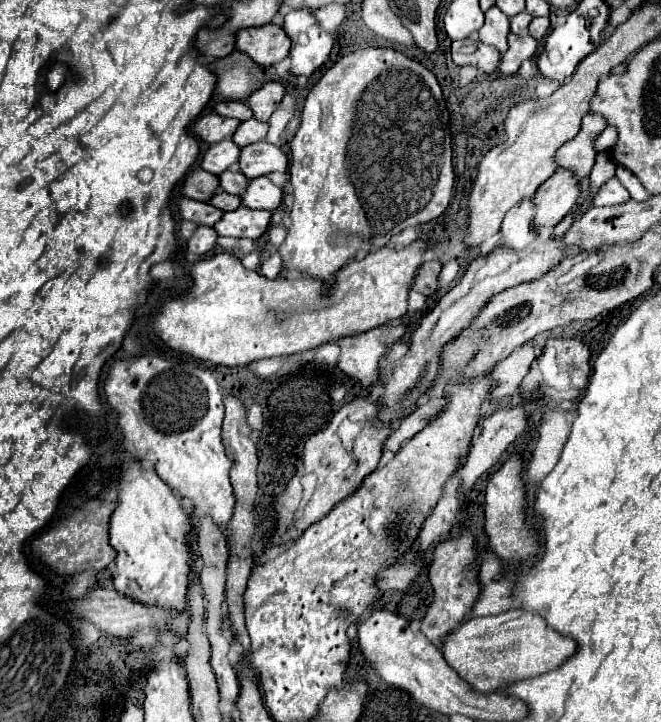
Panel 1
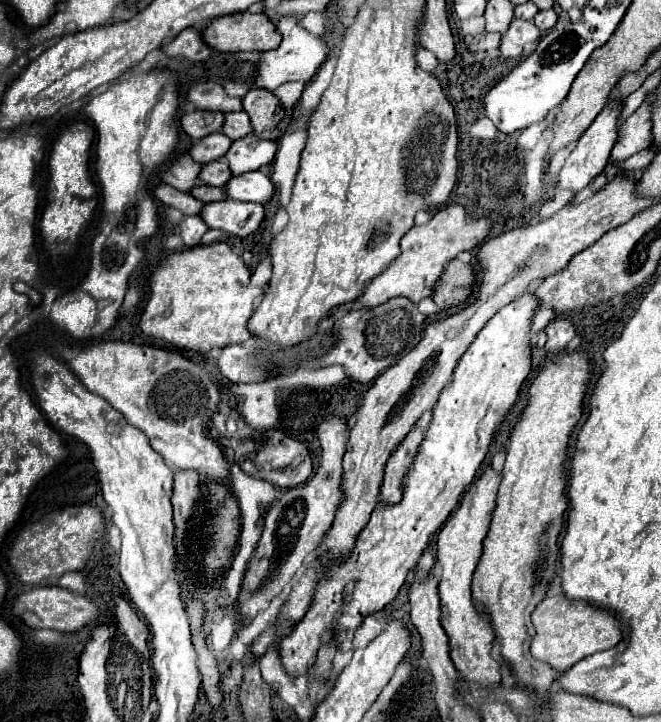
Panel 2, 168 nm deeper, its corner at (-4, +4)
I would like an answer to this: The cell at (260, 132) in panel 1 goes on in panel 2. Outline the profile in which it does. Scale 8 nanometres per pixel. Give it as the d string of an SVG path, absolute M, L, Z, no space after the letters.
M227 111L223 113L225 121L223 121L223 133L229 139L237 139L237 137L245 137L249 135L253 129L249 127L249 117L245 115L245 111Z

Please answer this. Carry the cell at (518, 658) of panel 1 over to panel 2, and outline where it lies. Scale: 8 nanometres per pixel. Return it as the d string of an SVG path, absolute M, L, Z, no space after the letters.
M563 593L543 599L531 615L537 635L531 643L531 655L539 661L549 663L557 671L567 671L577 661L605 649L613 649L623 639L617 615L611 609L595 607L587 601L567 599Z

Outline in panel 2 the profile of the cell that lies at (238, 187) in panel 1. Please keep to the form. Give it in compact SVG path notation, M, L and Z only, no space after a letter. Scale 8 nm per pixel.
M217 159L213 163L201 165L201 173L197 179L199 179L199 183L211 185L211 187L223 187L225 179L231 179L231 171L229 171L225 159Z

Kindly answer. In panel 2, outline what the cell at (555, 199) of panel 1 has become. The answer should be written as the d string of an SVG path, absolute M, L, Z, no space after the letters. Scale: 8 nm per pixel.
M611 101L597 115L597 119L589 125L589 129L579 139L579 145L571 151L571 155L567 157L567 161L565 161L565 165L563 165L561 173L559 173L559 189L581 191L591 181L591 177L599 175L605 169L605 165L607 165L609 157L611 157L611 149L617 143L617 125L619 125L619 117L621 117L623 105L625 105L625 101L621 101L621 103L613 103Z

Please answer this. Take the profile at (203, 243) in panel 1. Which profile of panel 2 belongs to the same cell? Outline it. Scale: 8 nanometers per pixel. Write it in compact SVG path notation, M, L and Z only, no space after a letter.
M191 215L191 217L183 217L179 221L179 237L185 243L185 247L195 247L199 245L203 233L209 227L205 227L205 221L199 215Z

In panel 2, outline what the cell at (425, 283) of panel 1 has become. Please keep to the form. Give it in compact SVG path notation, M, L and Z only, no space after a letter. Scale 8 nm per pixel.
M455 259L445 269L445 275L441 277L441 283L433 295L433 301L439 309L455 309L473 295L475 285L475 267L469 263L463 263Z

